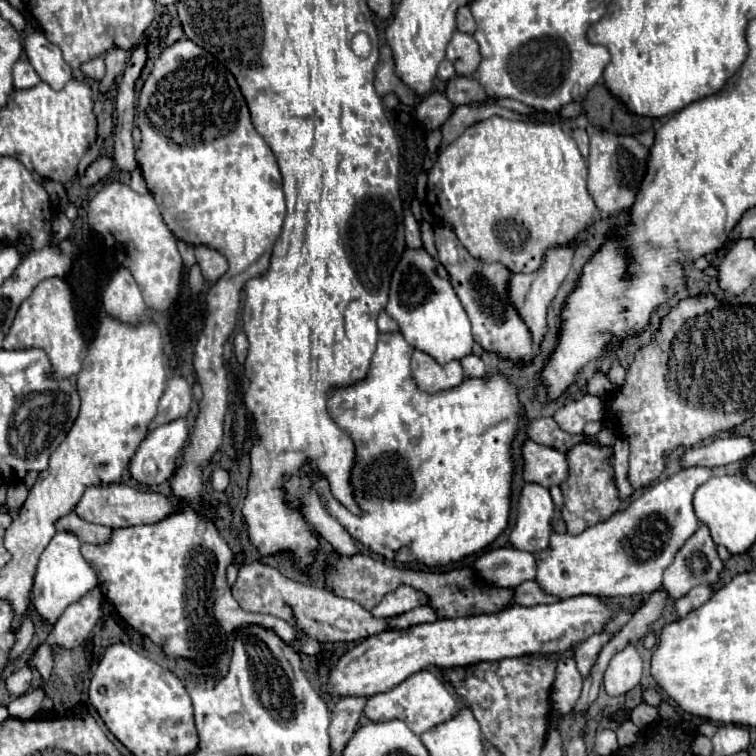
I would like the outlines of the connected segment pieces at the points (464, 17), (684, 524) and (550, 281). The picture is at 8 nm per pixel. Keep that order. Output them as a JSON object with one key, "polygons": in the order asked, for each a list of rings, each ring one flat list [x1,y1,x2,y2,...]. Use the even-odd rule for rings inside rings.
{"polygons":[[[464,5,456,11,456,29,462,33,470,33,470,35,476,31,476,23,474,23,474,17,472,17,468,5]],[[688,467,680,473,646,487,624,511,584,529,578,535,552,533,550,547,536,553,536,581,546,595,560,599,576,595,632,597,650,595,662,585,662,571,672,563,676,551,698,529,692,509,694,491,712,477,708,467]],[[564,245,564,247,550,247,544,255,544,263,540,265,540,269,536,269,534,273,516,273,512,279,510,279,510,285,508,285,508,291,510,291,510,301,512,305,518,309,520,317,526,321,530,333,532,333,532,339,538,343,542,339,542,335,546,333,548,325,546,325,546,311,560,287,560,283,564,281,564,277,568,275,570,271,570,265,572,265,572,257,574,257,574,247,572,245]]]}

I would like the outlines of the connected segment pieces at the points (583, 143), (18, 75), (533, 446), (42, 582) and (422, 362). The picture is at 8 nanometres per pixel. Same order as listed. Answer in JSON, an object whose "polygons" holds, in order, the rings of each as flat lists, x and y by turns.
{"polygons":[[[574,129,574,131,572,131,572,137,574,137,574,141,578,143,578,149,580,149,582,157,586,159,586,157,588,157,588,133,586,133,584,129]],[[18,59,14,65,14,87,28,89,28,87,34,87,36,83,40,83,40,77,34,71,34,67,26,59]],[[528,439,524,443,522,455,524,455,524,479,530,483,552,487,560,485,568,477,566,453,554,447,544,447]],[[60,531,60,533,56,533,52,537,48,547,40,555,36,577,34,577,34,587,32,587,32,591,34,591,34,607,42,615,44,621,56,623,56,619,64,613,64,609,70,603,82,599,92,587,96,587,96,583,98,583,96,571,84,559,84,555,80,551,80,539,74,533]],[[414,351,414,355,412,355,412,375,414,375,420,389,424,389,428,393,436,393,436,391,442,391,442,389,456,387,462,381,464,371,462,371,460,361,456,361,456,359,452,363,440,365,428,353]]]}

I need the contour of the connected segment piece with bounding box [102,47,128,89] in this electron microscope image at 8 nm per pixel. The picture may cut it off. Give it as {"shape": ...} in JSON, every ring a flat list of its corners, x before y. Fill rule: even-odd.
{"shape":[[116,47,104,55,104,61,106,61,106,77,102,79,102,89,108,89,114,83,114,79,122,75,128,61,128,53]]}

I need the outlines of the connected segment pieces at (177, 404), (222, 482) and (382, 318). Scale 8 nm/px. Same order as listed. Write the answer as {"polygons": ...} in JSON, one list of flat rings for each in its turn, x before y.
{"polygons":[[[174,375,168,381,168,387,158,403,158,413,152,419,152,423,148,425,148,431,170,423,178,417,186,417,190,411,190,403,192,403,192,393,190,393,190,385,182,375]],[[214,471,212,473,212,487,216,489,216,491,224,491,226,487,228,487,228,471]],[[382,311,382,313,378,315,378,329,380,329,382,333,388,333,388,331,398,331,398,323,396,323,390,315,386,315,386,311]]]}

